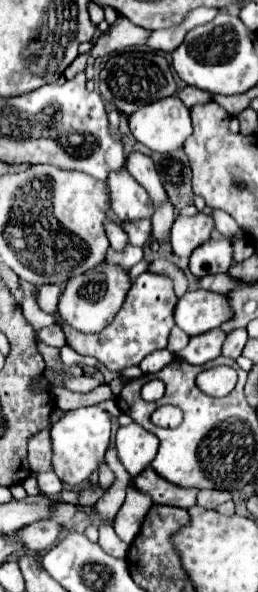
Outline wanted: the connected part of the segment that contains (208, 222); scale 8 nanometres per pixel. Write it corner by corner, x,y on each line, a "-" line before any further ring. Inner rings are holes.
198,212
192,218
180,216
172,226
172,250
180,258
190,258
194,248
198,248
202,242
210,238
210,232
214,228
212,216

